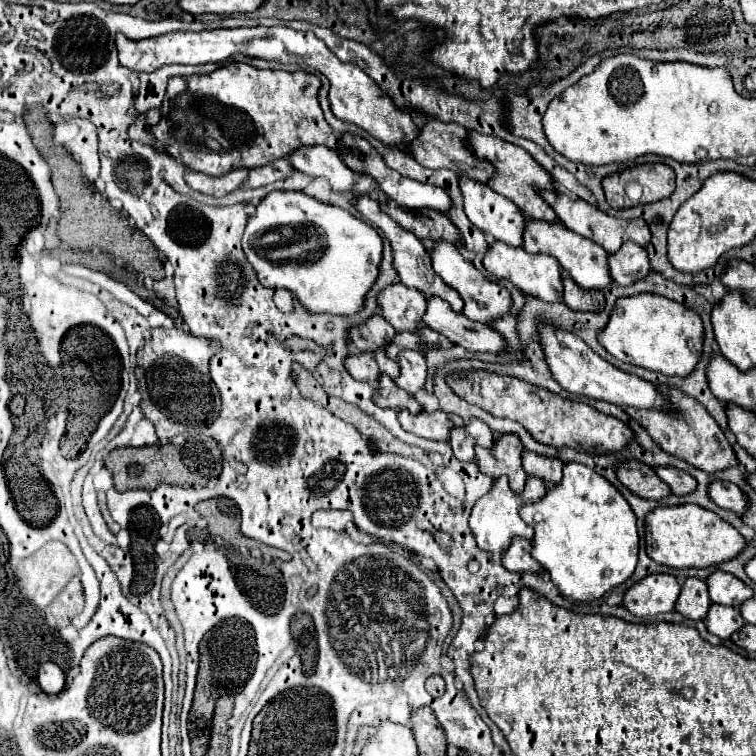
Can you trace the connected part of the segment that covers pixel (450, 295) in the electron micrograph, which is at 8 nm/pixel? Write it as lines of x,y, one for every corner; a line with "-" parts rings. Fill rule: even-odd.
357,197
355,205
361,211
361,215
367,221
371,221
375,227
379,227
385,233
385,237
391,241
391,247
393,247
393,265
395,265
395,271
397,271
401,283
407,285
407,287
419,289
425,297
441,297
443,301
447,301
451,305
451,309
455,313
463,313
463,299
459,299
459,293
455,293
455,289
451,289
449,285
445,285
441,281
441,277
435,273
435,269
431,265
429,251
423,247
423,243
413,233
407,233
403,227
395,225
395,221
391,221
391,217
387,217
381,211
381,207
379,207
379,203
375,199
371,199
371,197

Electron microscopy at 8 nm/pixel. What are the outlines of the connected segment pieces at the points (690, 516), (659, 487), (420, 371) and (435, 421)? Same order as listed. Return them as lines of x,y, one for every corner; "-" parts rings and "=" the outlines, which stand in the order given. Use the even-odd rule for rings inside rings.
691,503
651,511
645,521
645,545
647,545
647,555
653,561
675,569
685,569
685,567
703,569
709,565
719,565
735,559
747,547
745,539
735,527
727,525
713,511
707,511
=
627,461
627,465
619,465
617,469
619,481
635,495
643,499
665,499
671,495
671,489
667,483
663,483
655,469
639,463
639,461
=
403,351
399,355
399,367
401,367
401,375
399,379
395,379
395,383
407,391
409,395
415,395
419,389
425,387
427,381
427,363
423,353
419,351
=
399,411
399,423
403,425
405,431
411,431
425,439
449,441
449,435
451,435
451,419
443,411
435,411
435,413
423,411
419,415

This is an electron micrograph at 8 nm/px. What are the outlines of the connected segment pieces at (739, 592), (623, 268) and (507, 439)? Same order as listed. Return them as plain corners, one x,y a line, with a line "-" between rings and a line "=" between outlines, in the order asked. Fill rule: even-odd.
715,571
707,579
707,587
709,587
711,601
727,607
741,607
743,601
755,597
755,591
751,587
747,587
735,575
723,573
723,571
=
631,241
623,243
619,253
609,255
607,259
611,265
611,275
615,277
615,283
619,283
623,287
645,279
651,271
649,255
647,255
645,247
639,247
=
501,435
493,449
487,451
483,447
477,447
477,465
479,471
499,479
501,475
505,475
509,479
509,487
513,489
513,493
521,493
525,487
525,471
523,471
523,463
521,463
521,455
523,455
523,445
519,441
519,437
515,435

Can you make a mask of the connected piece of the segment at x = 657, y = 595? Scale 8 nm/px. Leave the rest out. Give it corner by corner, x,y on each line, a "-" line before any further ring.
647,575
623,597
623,605
637,617
653,617
675,609
681,585
673,575

